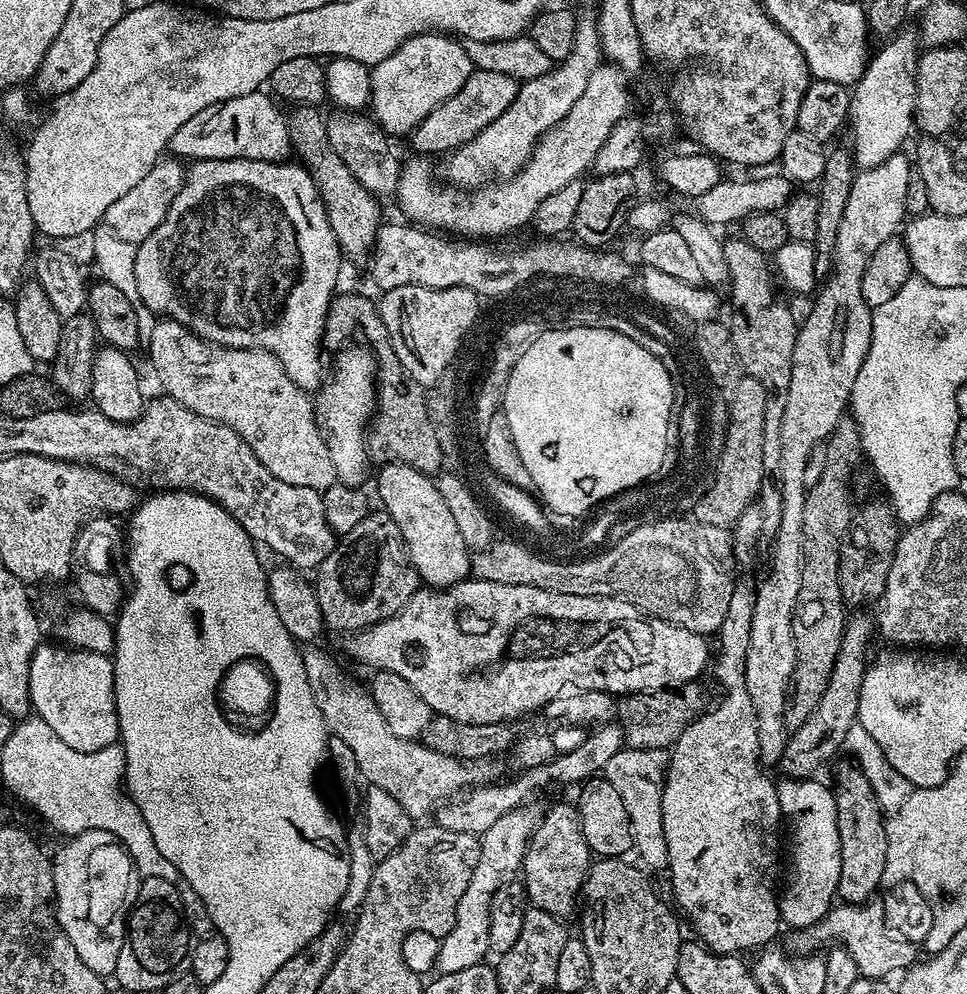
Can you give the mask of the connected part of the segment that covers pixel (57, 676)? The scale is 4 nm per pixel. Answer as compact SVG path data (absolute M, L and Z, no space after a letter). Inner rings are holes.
M37 645L32 655L30 692L33 711L72 750L97 753L119 739L112 659L105 653L57 645Z

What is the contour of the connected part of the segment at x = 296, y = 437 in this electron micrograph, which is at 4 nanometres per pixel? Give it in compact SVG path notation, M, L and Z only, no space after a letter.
M167 318L157 319L154 330L151 331L150 338L146 343L146 349L148 349L149 358L152 359L152 368L156 371L156 380L164 387L161 388L163 395L177 400L182 406L186 406L186 410L194 410L194 414L198 414L202 418L230 426L230 430L234 430L234 434L238 434L242 438L242 442L246 442L246 446L250 446L250 450L254 450L254 458L258 458L258 462L262 462L262 466L266 466L266 470L270 470L270 474L274 474L274 478L282 478L282 482L290 482L290 486L306 486L321 494L329 486L337 483L334 462L330 459L327 439L320 425L316 422L313 397L301 390L294 382L290 382L290 374L286 374L282 362L278 362L278 358L274 358L274 354L263 352L257 348L227 348L221 344L212 344L209 340L203 340L200 336L196 336L178 321Z

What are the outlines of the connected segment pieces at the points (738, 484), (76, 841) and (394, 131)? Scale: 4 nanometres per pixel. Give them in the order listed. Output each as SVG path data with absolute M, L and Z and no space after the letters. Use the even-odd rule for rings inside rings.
M743 375L737 383L734 400L730 405L732 427L728 433L728 444L724 450L723 463L720 464L719 479L715 488L708 493L707 499L697 508L701 520L710 522L710 526L735 525L743 512L753 507L760 495L760 487L766 483L766 465L762 462L762 438L764 437L764 419L768 391L758 382L758 378Z
M86 830L82 834L65 839L63 842L65 844L57 850L56 856L54 852L54 855L51 857L52 873L54 874L54 890L56 891L56 917L66 934L66 938L70 938L70 943L74 945L74 950L78 950L78 958L82 958L82 962L86 962L86 966L90 966L90 970L94 970L94 974L105 978L111 977L118 966L118 954L126 942L128 914L132 910L133 900L136 899L136 890L138 887L136 867L132 865L132 859L130 858L128 849L116 839L114 834L110 834L106 830Z
M426 32L421 36L412 36L390 58L371 65L372 99L370 112L374 120L389 137L407 137L415 132L421 122L427 118L442 102L446 102L462 86L474 71L472 59L468 57L463 43L448 34Z

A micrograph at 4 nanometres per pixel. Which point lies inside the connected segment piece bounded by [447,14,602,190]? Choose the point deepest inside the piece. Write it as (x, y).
(498, 153)

